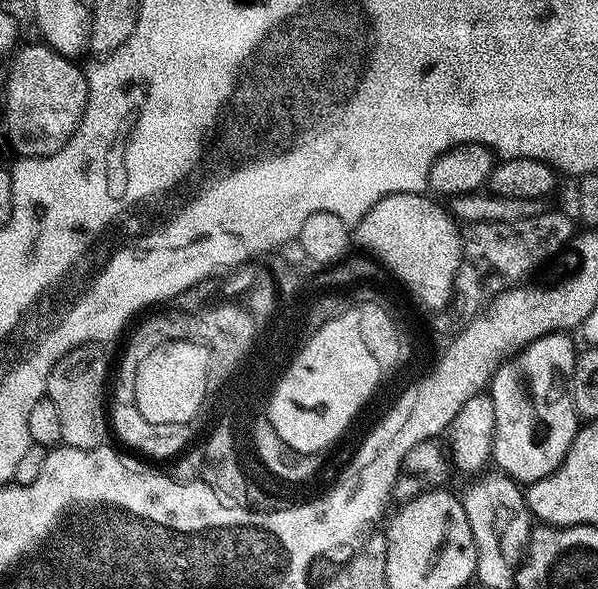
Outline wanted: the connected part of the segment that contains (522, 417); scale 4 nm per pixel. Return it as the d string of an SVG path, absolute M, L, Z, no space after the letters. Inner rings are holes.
M567 333L546 335L524 347L518 355L504 359L491 376L489 394L495 414L495 450L493 463L502 474L508 475L520 485L536 483L541 477L549 477L557 465L569 453L573 437L581 426L580 416L575 414L575 402L571 400L571 378L575 372L577 346Z

